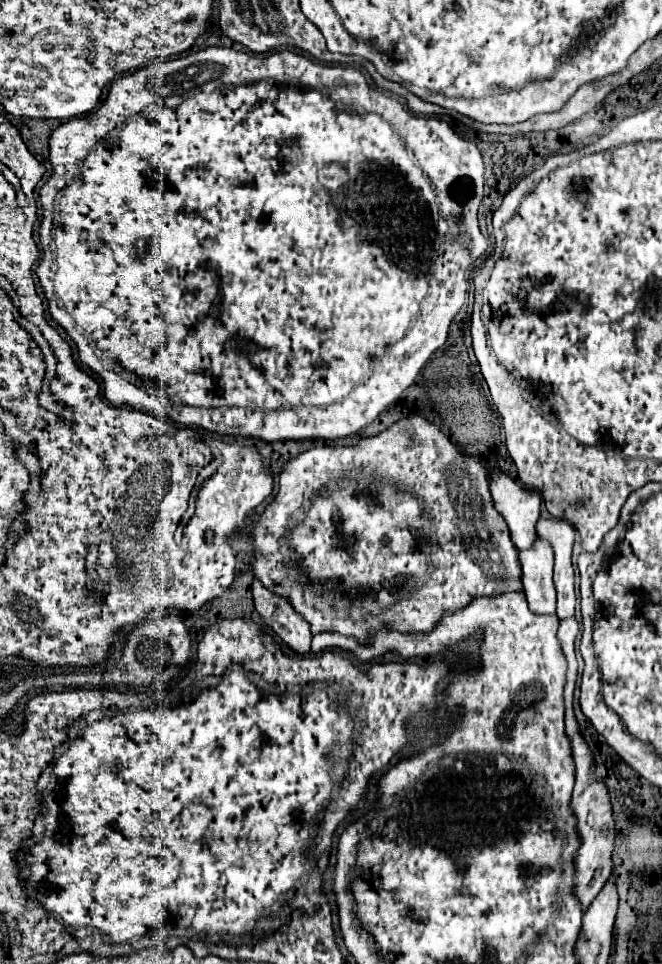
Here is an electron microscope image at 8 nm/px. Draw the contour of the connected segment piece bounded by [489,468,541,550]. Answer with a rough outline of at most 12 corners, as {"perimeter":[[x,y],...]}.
{"perimeter":[[493,468],[489,490],[519,550],[535,538],[541,496]]}

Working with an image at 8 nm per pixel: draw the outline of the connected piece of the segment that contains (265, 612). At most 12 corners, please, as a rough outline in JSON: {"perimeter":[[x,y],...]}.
{"perimeter":[[253,580],[263,622],[297,654],[311,650],[309,624],[287,598]]}

